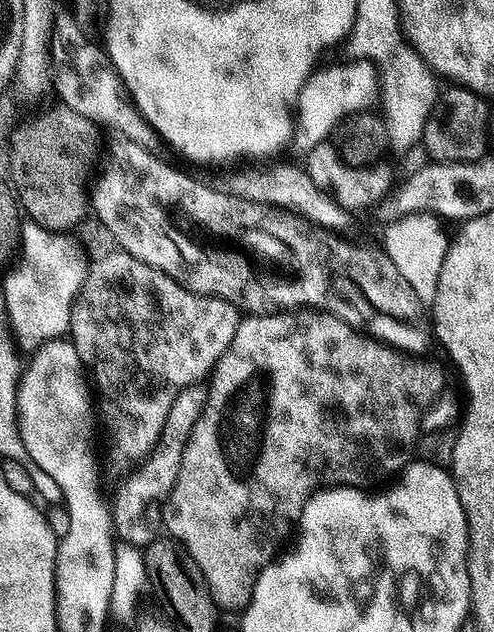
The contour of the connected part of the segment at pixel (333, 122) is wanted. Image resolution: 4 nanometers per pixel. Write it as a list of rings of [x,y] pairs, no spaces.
[[[348,60],[341,62],[338,66],[325,66],[313,71],[313,74],[303,84],[303,88],[297,97],[295,107],[295,142],[302,146],[302,151],[308,152],[315,148],[315,144],[326,141],[330,137],[329,133],[336,131],[350,116],[359,114],[370,109],[373,101],[377,102],[381,97],[381,80],[377,72],[377,67],[371,62],[364,60]]]

